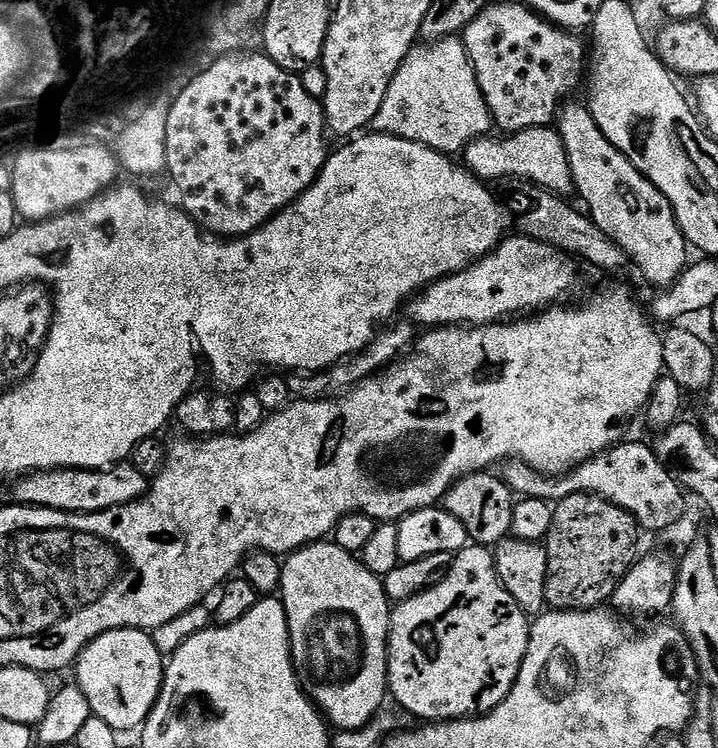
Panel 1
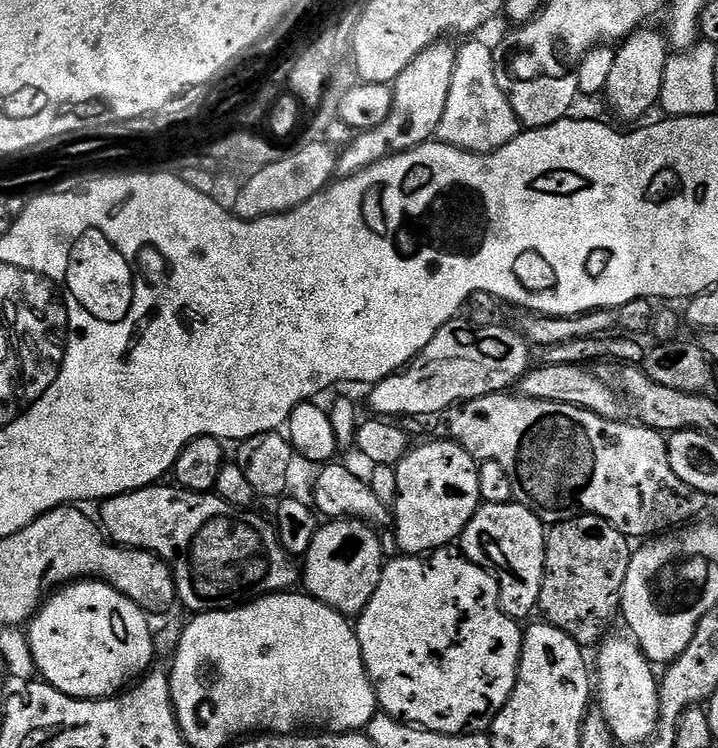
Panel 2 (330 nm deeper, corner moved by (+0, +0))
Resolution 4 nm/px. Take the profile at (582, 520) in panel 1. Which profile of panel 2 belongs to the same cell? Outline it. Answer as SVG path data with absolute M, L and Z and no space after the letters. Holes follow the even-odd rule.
M573 516L570 520L553 523L547 529L544 542L544 581L538 605L539 611L544 611L543 619L558 626L558 630L566 630L566 634L582 646L599 645L605 631L603 628L621 615L621 592L633 553L628 544L629 537L600 516Z

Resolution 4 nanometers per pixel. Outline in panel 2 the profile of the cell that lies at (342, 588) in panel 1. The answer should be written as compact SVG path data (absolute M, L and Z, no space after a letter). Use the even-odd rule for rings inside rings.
M329 519L317 527L314 542L310 542L310 550L302 558L303 591L343 616L359 617L370 598L374 598L374 590L378 590L385 563L386 557L373 525L363 520Z

